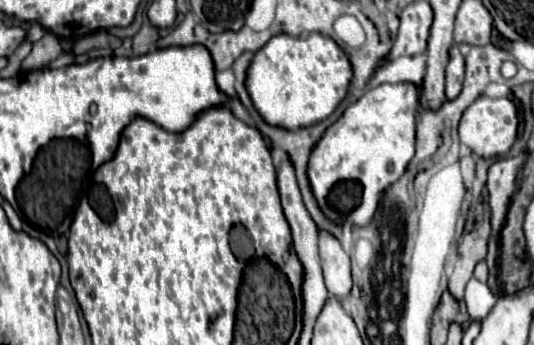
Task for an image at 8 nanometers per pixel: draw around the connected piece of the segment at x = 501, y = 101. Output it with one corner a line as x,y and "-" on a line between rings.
482,94
462,114
458,126
460,142
482,158
502,158
518,138
518,124
518,106
510,98
490,98

